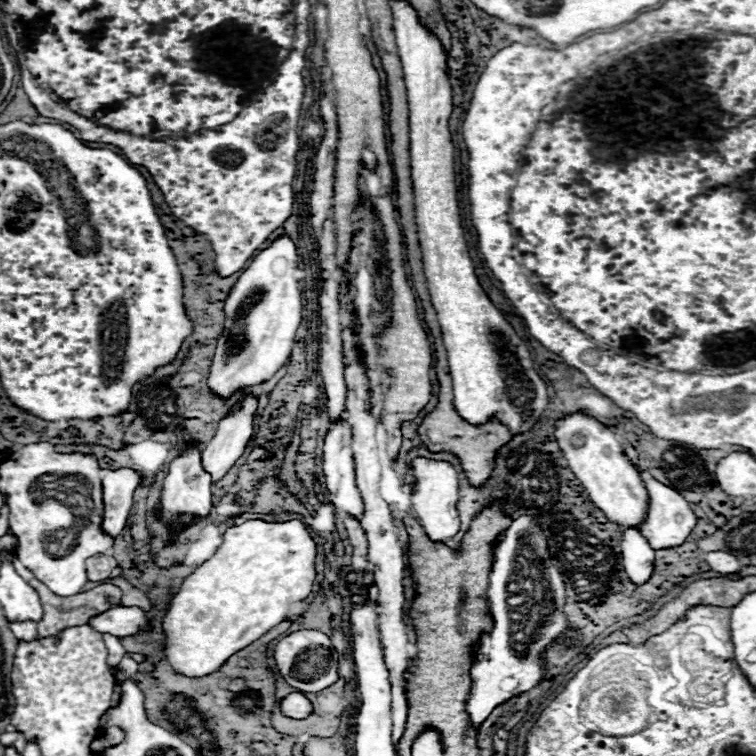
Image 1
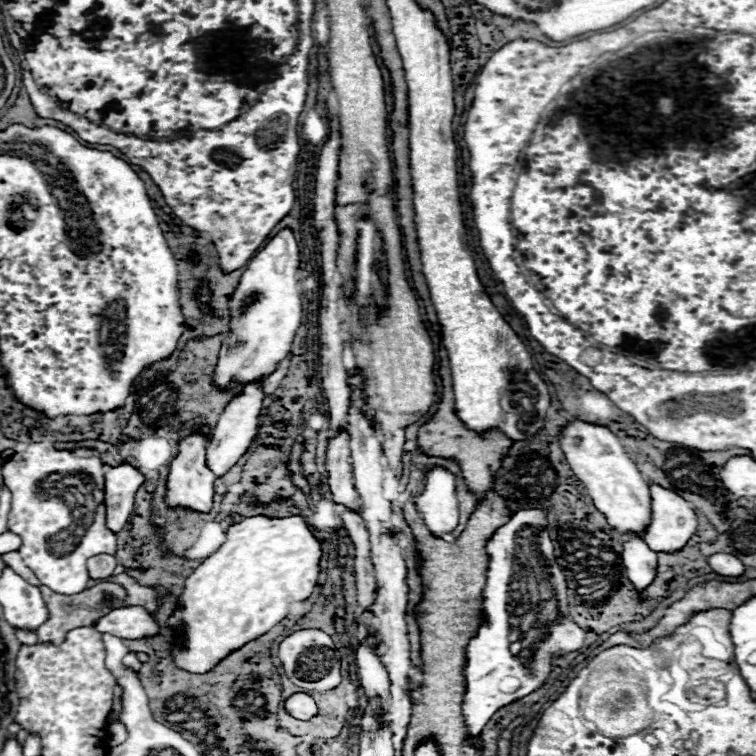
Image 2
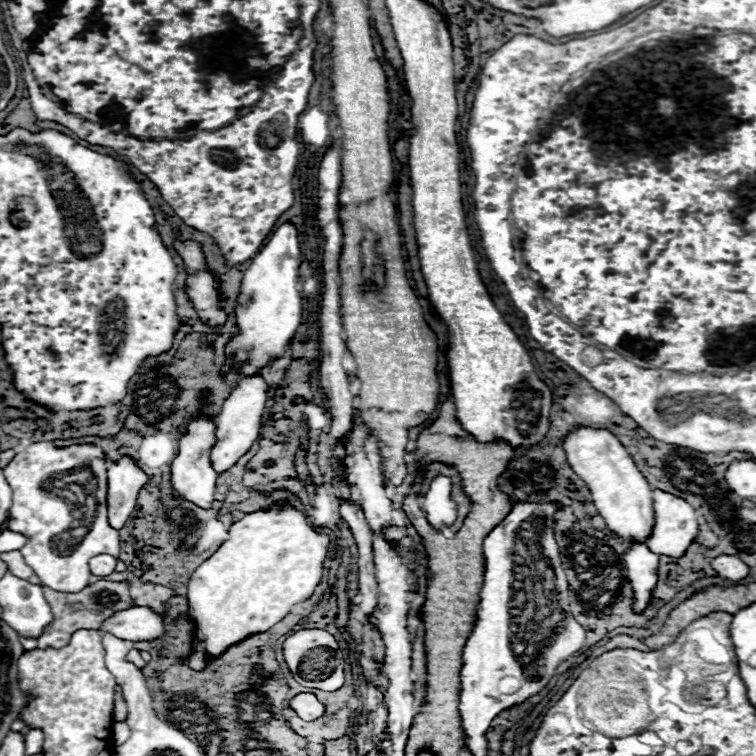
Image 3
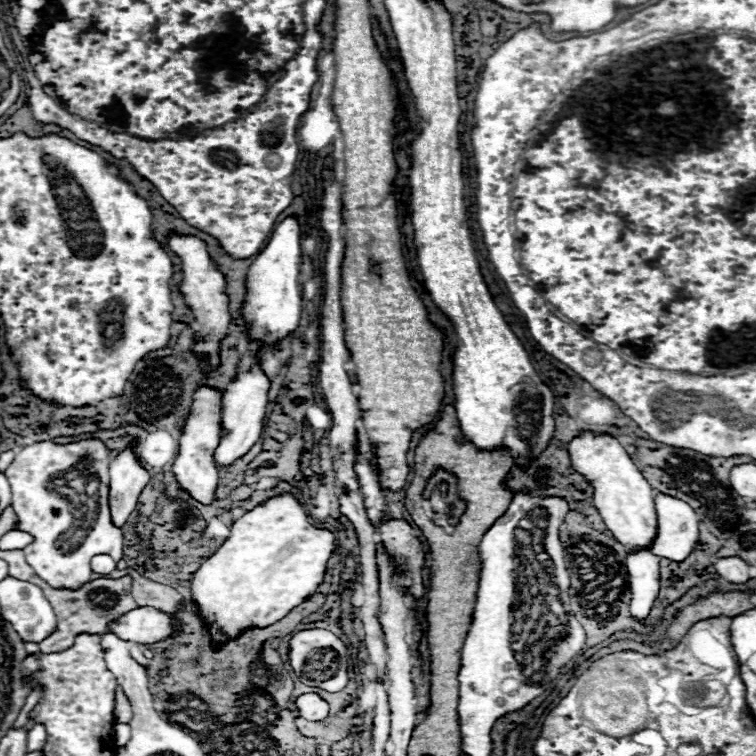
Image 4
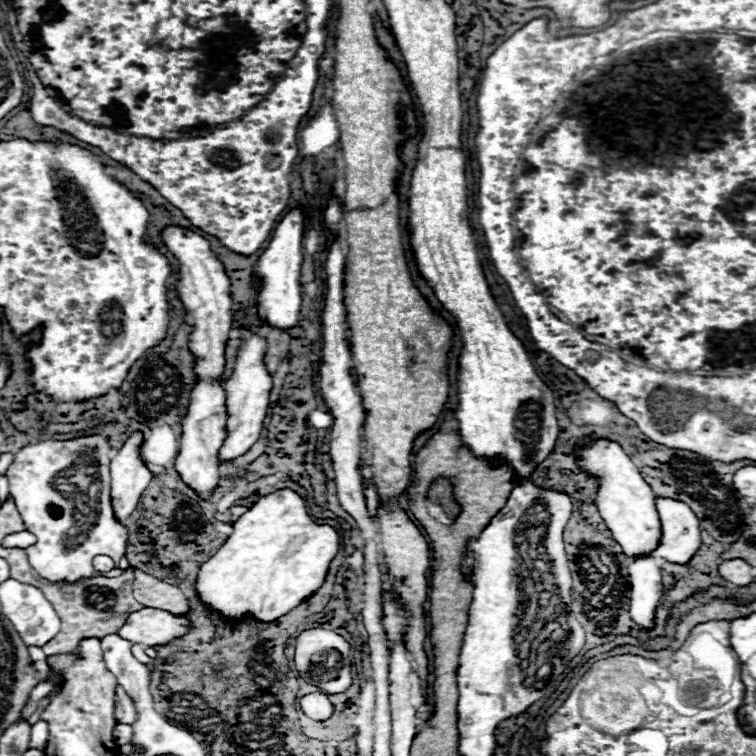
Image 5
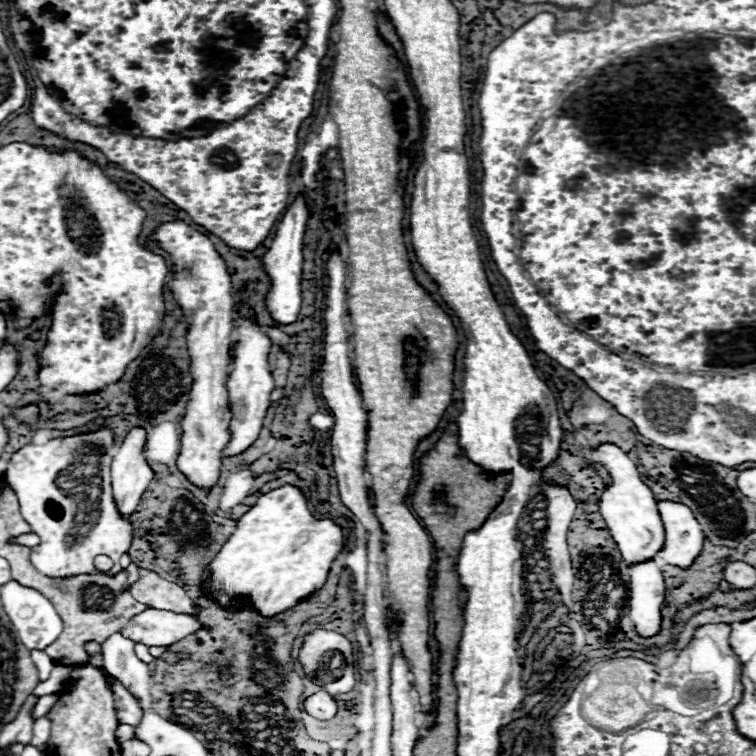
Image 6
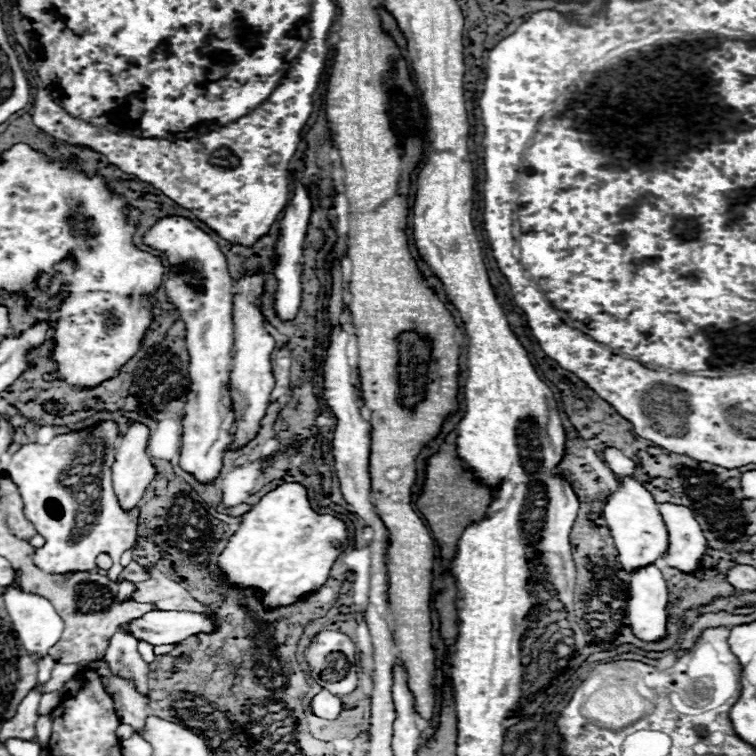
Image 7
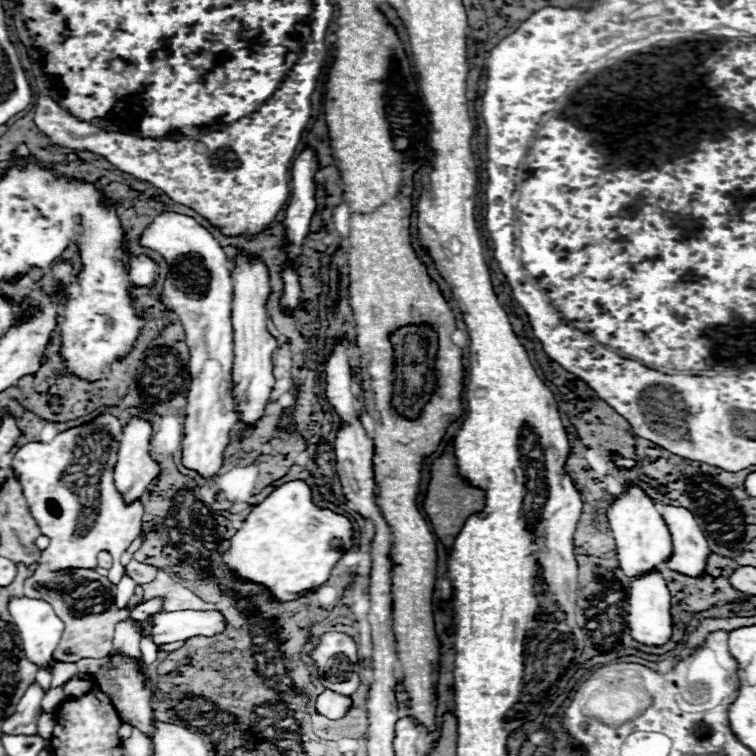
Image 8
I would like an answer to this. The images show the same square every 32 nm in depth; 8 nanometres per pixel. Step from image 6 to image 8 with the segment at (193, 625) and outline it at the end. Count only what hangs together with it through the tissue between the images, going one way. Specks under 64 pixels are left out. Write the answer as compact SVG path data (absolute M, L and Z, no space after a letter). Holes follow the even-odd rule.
M216 610L210 612L162 612L148 618L148 622L140 622L142 636L150 634L152 640L160 644L170 644L178 640L186 640L192 636L214 636L224 630L224 616Z

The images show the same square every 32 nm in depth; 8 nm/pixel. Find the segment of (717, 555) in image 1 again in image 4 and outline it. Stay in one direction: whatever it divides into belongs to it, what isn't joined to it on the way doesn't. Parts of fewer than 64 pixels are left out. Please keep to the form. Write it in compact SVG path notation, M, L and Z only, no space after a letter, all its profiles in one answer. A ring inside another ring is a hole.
M736 556L718 558L718 560L714 562L714 568L716 568L716 572L718 572L722 578L726 578L726 580L730 580L730 582L736 582L736 584L744 584L744 582L746 582L748 578L752 578L752 574L754 574L754 568L748 566L744 560L736 558Z

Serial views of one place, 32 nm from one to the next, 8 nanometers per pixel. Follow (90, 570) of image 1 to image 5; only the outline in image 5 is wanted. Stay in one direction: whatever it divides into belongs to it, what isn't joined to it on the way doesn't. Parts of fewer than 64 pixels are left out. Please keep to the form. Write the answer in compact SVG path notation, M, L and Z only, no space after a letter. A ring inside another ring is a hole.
M96 556L94 560L92 560L92 564L94 564L94 570L96 572L100 572L100 574L106 574L106 572L110 572L114 566L116 566L116 562L110 558L110 556Z

